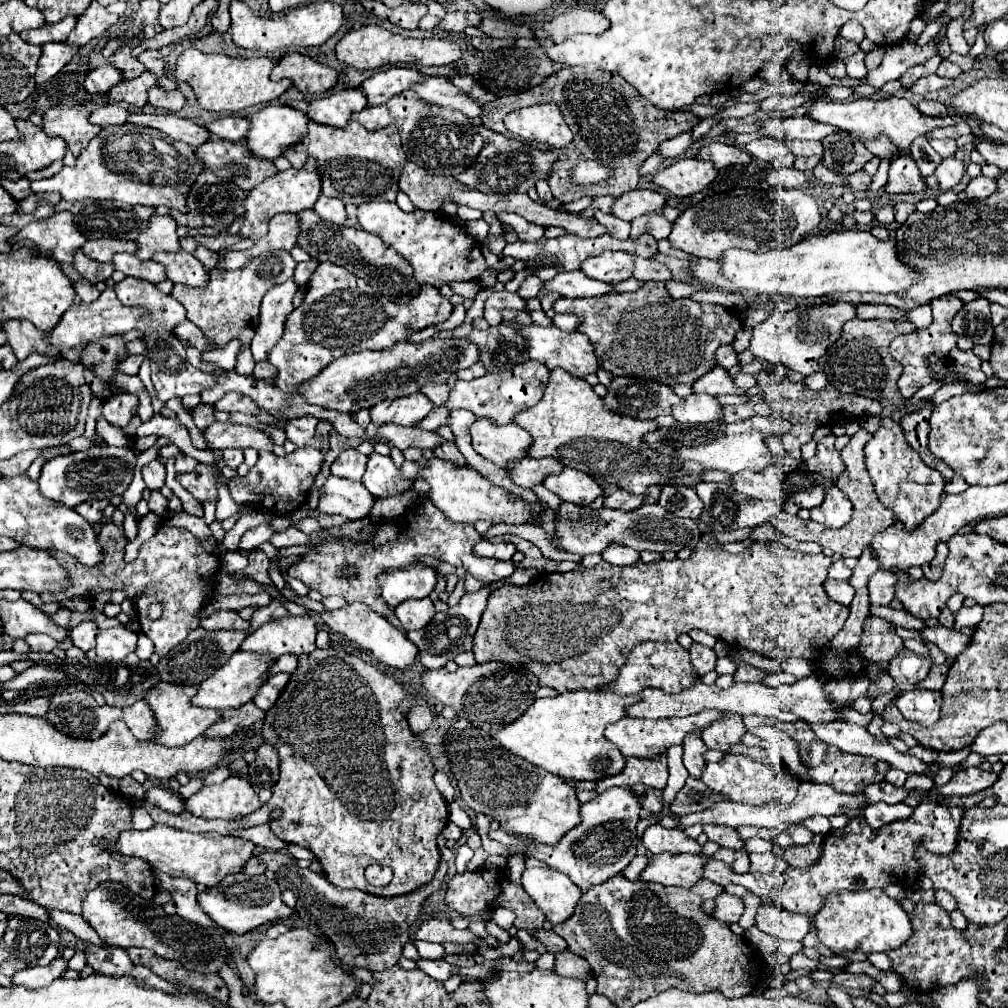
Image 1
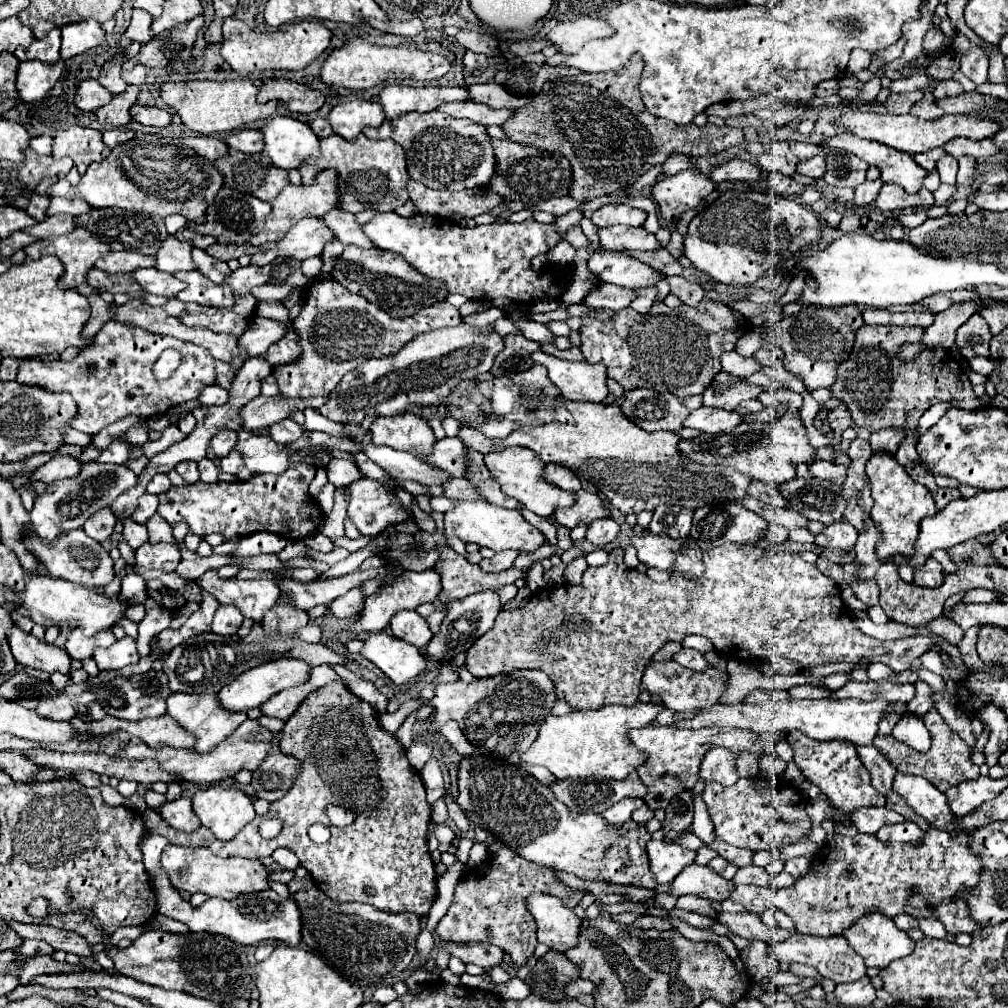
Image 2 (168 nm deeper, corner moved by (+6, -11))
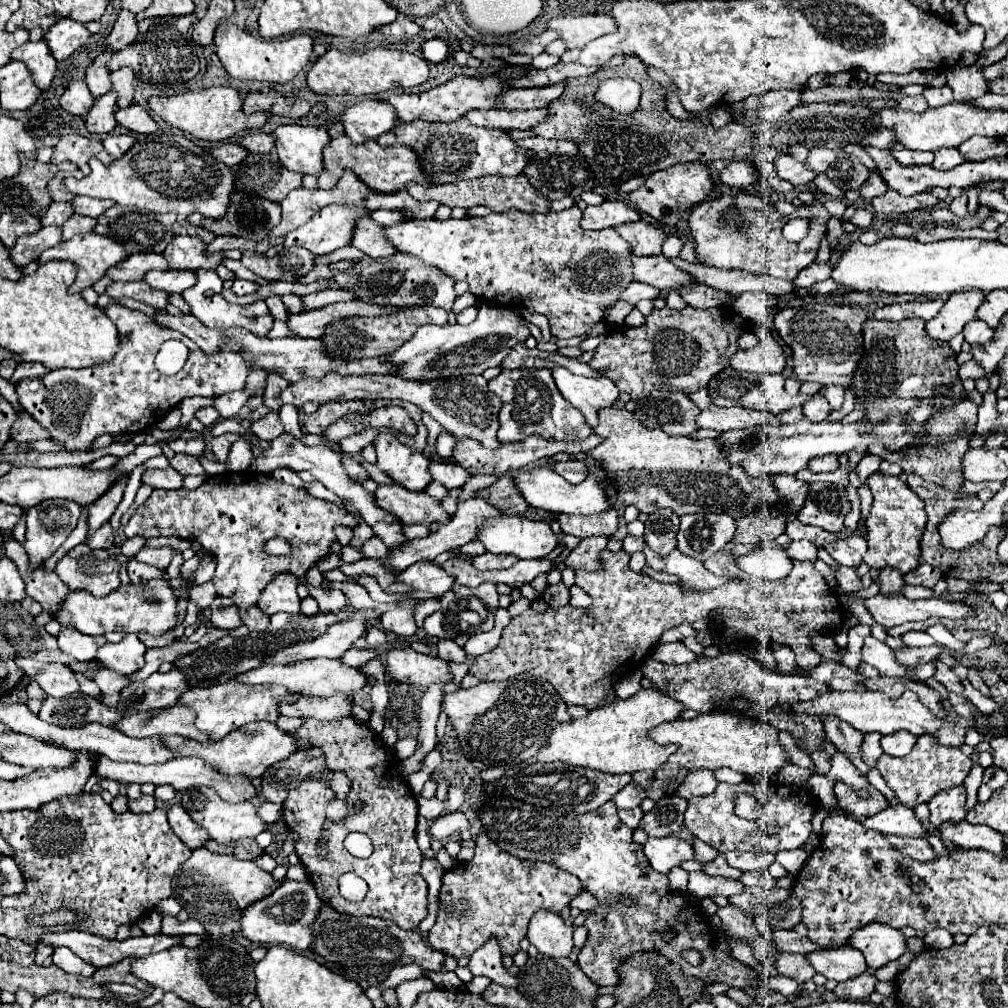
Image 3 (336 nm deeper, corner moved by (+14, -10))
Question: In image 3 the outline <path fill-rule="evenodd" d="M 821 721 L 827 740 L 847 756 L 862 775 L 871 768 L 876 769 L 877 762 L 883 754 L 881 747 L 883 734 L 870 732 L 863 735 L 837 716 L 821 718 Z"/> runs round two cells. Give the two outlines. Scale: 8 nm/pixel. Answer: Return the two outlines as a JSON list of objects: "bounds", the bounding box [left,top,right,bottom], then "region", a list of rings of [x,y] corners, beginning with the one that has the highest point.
[{"bounds":[821,716,868,775],"region":[[[837,716],[821,718],[827,740],[842,752],[850,763],[856,766],[862,775],[868,772],[868,767],[862,761],[863,734],[853,728],[851,724],[838,719]]]},{"bounds":[862,732,883,769],"region":[[[870,732],[863,735],[862,741],[862,761],[868,769],[875,768],[878,760],[883,754],[881,747],[881,739],[883,734],[878,732]]]}]

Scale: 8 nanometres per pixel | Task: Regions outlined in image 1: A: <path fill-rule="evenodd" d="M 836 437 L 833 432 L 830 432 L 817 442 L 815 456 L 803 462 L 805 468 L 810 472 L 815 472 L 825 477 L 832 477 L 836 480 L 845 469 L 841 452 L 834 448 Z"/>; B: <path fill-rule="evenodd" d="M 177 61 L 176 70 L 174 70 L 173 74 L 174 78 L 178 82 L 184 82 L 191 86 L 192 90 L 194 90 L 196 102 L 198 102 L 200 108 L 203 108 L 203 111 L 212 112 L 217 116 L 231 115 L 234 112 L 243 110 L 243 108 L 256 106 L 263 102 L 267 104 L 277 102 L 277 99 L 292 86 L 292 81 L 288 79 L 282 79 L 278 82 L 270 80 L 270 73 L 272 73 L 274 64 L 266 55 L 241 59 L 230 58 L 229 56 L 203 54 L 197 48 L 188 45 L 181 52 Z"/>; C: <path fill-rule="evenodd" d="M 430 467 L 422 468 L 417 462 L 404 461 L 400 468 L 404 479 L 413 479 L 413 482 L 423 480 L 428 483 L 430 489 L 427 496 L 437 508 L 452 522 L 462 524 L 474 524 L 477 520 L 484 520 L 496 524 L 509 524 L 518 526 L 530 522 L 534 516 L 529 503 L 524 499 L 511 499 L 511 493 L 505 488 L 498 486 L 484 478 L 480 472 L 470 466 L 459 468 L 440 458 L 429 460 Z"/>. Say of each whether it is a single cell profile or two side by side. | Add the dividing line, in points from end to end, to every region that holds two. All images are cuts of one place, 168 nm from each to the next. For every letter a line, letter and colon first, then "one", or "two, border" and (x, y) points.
A: one
B: one
C: one

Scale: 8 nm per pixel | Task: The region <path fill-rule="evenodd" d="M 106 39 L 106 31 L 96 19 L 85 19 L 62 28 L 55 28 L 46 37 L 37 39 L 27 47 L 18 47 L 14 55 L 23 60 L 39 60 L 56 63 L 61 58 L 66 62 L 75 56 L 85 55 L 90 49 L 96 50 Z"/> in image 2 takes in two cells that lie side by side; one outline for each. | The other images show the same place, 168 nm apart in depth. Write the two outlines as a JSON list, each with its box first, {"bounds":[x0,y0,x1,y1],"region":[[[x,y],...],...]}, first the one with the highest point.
[{"bounds":[60,19,106,62],"region":[[[85,19],[61,28],[60,58],[65,62],[75,56],[85,55],[90,49],[96,50],[106,39],[106,31],[96,19]]]},{"bounds":[14,28,61,63],"region":[[[55,28],[46,37],[37,39],[27,47],[18,47],[14,55],[23,60],[39,60],[44,63],[56,63],[60,58],[61,28]]]}]

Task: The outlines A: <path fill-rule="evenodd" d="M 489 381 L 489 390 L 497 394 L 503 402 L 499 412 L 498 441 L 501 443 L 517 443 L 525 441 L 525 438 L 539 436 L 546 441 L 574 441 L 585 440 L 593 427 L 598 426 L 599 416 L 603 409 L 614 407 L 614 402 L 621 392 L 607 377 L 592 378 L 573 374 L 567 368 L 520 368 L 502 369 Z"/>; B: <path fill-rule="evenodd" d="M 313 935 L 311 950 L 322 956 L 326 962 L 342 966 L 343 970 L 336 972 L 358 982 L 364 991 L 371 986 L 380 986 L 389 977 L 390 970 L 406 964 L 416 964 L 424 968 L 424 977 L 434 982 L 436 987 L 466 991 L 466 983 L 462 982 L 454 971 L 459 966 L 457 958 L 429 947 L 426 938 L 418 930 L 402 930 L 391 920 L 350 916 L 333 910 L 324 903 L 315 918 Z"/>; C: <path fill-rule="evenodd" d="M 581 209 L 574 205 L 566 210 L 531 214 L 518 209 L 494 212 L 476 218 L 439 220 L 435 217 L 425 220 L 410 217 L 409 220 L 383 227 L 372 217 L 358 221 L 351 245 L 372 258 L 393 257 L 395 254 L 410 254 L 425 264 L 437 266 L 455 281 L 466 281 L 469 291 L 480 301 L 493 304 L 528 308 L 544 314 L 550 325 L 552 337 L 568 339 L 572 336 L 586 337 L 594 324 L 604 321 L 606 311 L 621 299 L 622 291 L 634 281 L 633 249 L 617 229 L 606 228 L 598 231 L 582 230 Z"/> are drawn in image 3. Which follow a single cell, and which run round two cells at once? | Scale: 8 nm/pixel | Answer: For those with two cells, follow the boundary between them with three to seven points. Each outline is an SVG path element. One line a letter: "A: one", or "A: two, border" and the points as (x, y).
A: two, border (552, 369), (551, 374), (559, 393), (581, 413), (592, 427)
B: two, border (424, 969), (439, 971), (453, 971)
C: two, border (385, 227), (385, 235), (399, 252)

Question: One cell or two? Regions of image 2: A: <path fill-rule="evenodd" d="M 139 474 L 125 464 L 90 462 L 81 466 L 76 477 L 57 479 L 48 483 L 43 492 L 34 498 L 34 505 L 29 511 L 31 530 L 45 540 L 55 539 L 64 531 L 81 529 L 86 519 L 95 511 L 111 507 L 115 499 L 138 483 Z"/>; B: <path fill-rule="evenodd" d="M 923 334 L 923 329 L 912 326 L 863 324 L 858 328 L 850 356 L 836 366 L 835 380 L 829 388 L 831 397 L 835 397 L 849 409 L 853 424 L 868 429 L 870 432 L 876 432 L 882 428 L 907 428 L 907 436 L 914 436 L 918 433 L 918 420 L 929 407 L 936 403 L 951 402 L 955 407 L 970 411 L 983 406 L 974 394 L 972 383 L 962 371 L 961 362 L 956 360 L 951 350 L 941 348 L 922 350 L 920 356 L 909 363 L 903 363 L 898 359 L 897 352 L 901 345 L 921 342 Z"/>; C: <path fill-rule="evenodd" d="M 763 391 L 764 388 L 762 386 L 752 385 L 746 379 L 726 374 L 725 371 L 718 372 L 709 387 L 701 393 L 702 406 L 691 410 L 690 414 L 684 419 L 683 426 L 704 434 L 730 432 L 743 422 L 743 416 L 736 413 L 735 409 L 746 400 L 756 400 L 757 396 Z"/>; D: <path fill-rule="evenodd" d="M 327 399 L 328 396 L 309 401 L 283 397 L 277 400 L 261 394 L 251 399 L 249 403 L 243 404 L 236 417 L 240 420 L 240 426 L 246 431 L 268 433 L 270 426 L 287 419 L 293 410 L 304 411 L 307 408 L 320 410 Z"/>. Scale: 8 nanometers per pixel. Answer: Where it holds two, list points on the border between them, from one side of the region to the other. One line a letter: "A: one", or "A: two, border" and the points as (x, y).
A: one
B: one
C: two, border (702, 406), (723, 408), (734, 412)
D: one

